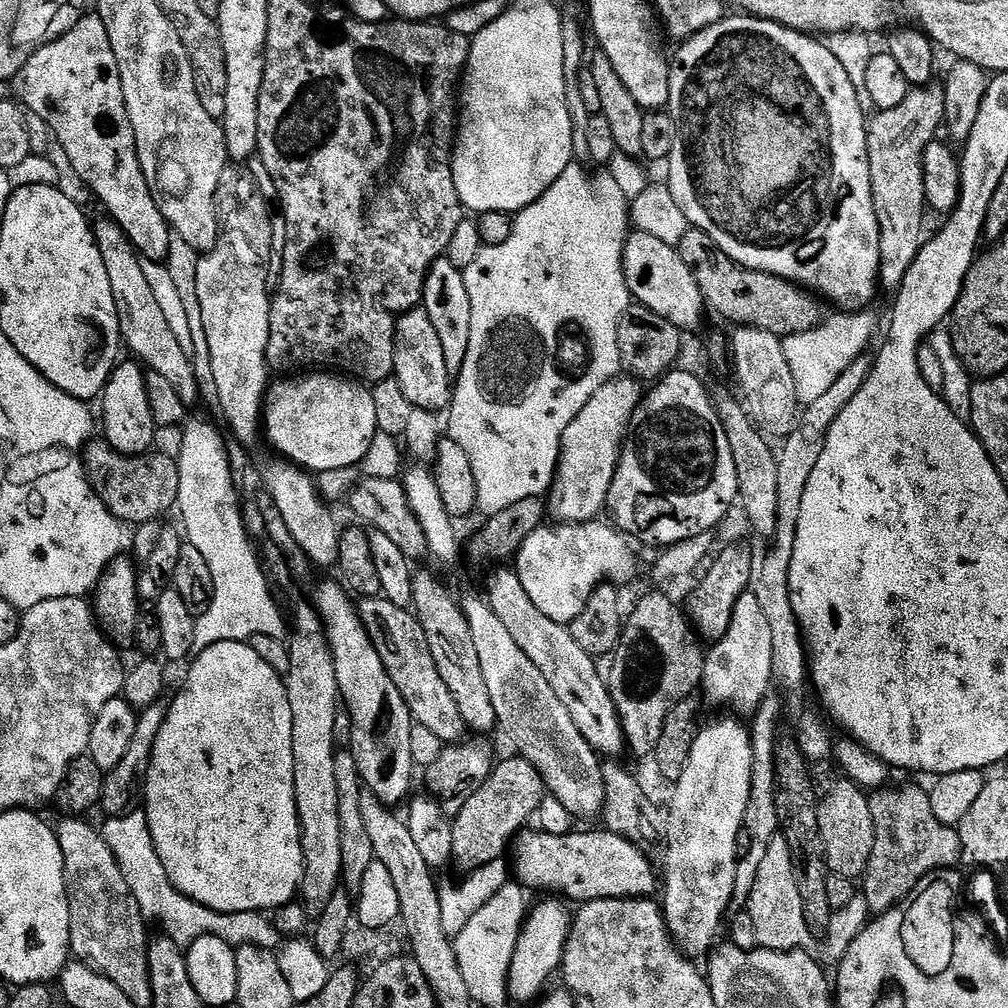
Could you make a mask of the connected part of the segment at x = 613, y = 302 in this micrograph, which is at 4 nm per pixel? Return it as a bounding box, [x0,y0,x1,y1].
[450,162,633,514]

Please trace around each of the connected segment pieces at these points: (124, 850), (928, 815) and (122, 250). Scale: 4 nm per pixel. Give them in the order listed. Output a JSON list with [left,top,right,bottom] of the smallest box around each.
[[102,810,255,946],[862,784,962,914],[94,223,201,406]]

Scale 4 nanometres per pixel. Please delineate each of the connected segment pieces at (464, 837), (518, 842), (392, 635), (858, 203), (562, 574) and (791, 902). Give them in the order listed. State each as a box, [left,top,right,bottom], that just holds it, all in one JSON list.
[[451,758,546,874],[514,830,658,902],[358,598,466,741],[666,14,880,313],[514,522,636,625],[750,834,814,952]]

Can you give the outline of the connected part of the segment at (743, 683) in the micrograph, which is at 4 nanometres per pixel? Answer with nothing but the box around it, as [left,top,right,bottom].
[702,591,774,713]

